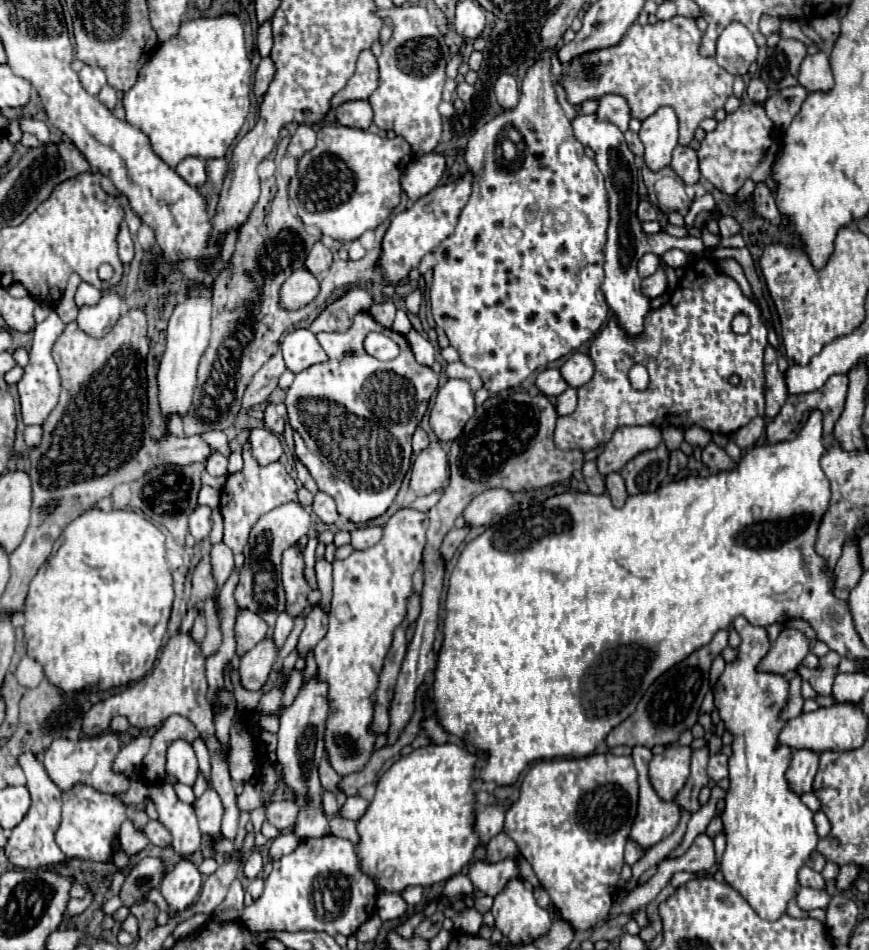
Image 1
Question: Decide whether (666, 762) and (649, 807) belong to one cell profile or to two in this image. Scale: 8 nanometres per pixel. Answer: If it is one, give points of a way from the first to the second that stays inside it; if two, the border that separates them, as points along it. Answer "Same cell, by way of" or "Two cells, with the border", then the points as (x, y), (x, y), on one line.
Two cells, with the border (653, 756), (648, 766), (648, 778), (652, 783), (652, 788), (654, 788), (656, 794), (659, 794), (661, 799), (665, 799), (668, 802), (675, 801)

